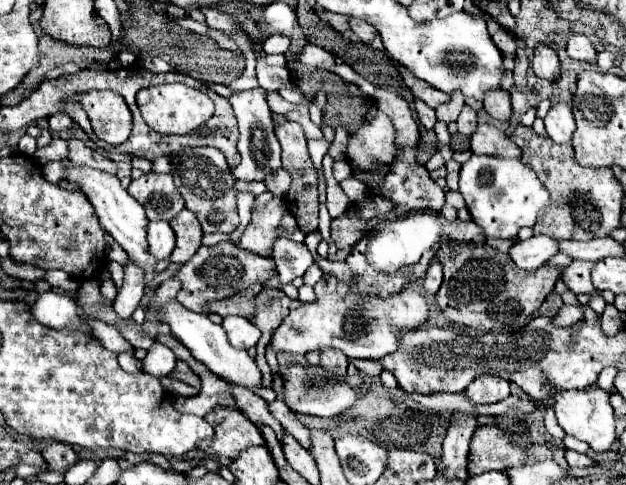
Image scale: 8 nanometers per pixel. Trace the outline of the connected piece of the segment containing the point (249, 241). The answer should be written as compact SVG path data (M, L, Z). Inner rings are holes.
M272 200L270 204L260 208L252 208L252 222L236 242L238 248L248 250L252 254L260 256L272 256L272 246L276 242L276 226L272 220L280 220L284 216L286 208L282 200Z

